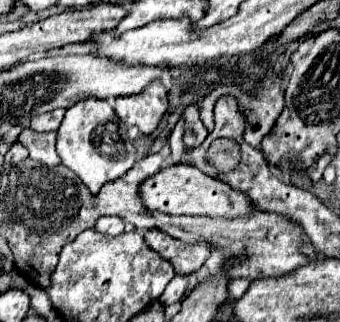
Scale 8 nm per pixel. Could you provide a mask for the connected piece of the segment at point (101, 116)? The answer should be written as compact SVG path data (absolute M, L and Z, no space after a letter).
M85 98L67 110L57 130L57 154L69 170L77 176L81 172L81 176L85 176L81 182L97 194L103 182L111 182L123 174L119 166L135 164L135 148L127 140L127 126L119 120L111 104L99 98Z

